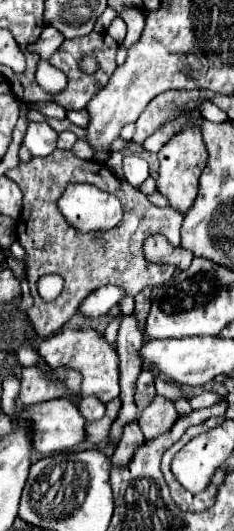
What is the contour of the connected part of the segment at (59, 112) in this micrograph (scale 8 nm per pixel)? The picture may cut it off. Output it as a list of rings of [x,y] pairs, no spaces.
[[[35,103],[35,109],[45,115],[45,117],[53,117],[53,119],[65,119],[65,109],[57,103]]]

